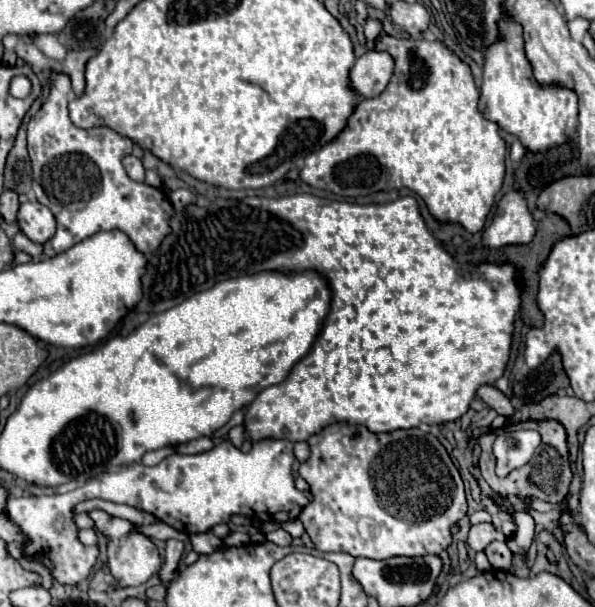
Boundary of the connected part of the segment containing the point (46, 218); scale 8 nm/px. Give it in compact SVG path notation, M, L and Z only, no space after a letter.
M26 201L18 209L16 225L20 233L24 233L34 243L46 243L54 235L56 219L50 209L46 209L46 205L38 201Z

